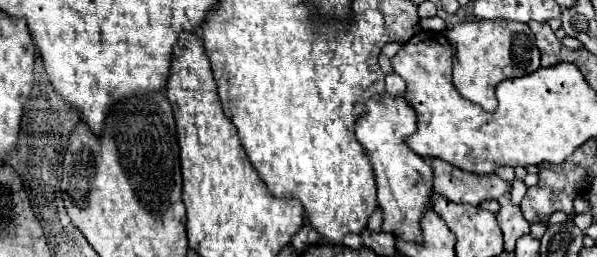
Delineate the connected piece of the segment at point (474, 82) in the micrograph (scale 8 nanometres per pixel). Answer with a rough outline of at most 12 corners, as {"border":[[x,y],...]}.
{"border":[[473,20],[447,30],[453,84],[483,110],[495,84],[539,68],[523,22]]}

